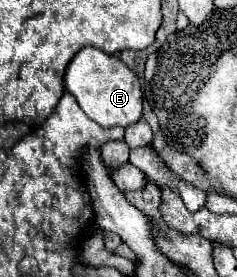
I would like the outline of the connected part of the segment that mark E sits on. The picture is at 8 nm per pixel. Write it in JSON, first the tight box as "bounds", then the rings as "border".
{"bounds":[64,48,142,128],"border":[[[82,48],[70,62],[64,76],[66,90],[76,98],[80,108],[90,120],[102,128],[130,126],[142,118],[142,90],[140,80],[132,68],[128,68],[118,56],[110,56],[100,48]]]}

